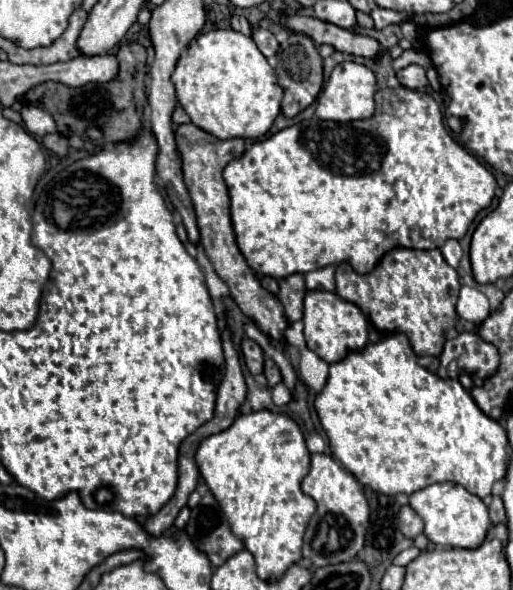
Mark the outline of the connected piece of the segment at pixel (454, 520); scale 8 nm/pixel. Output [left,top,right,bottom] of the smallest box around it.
[410,482,490,548]

